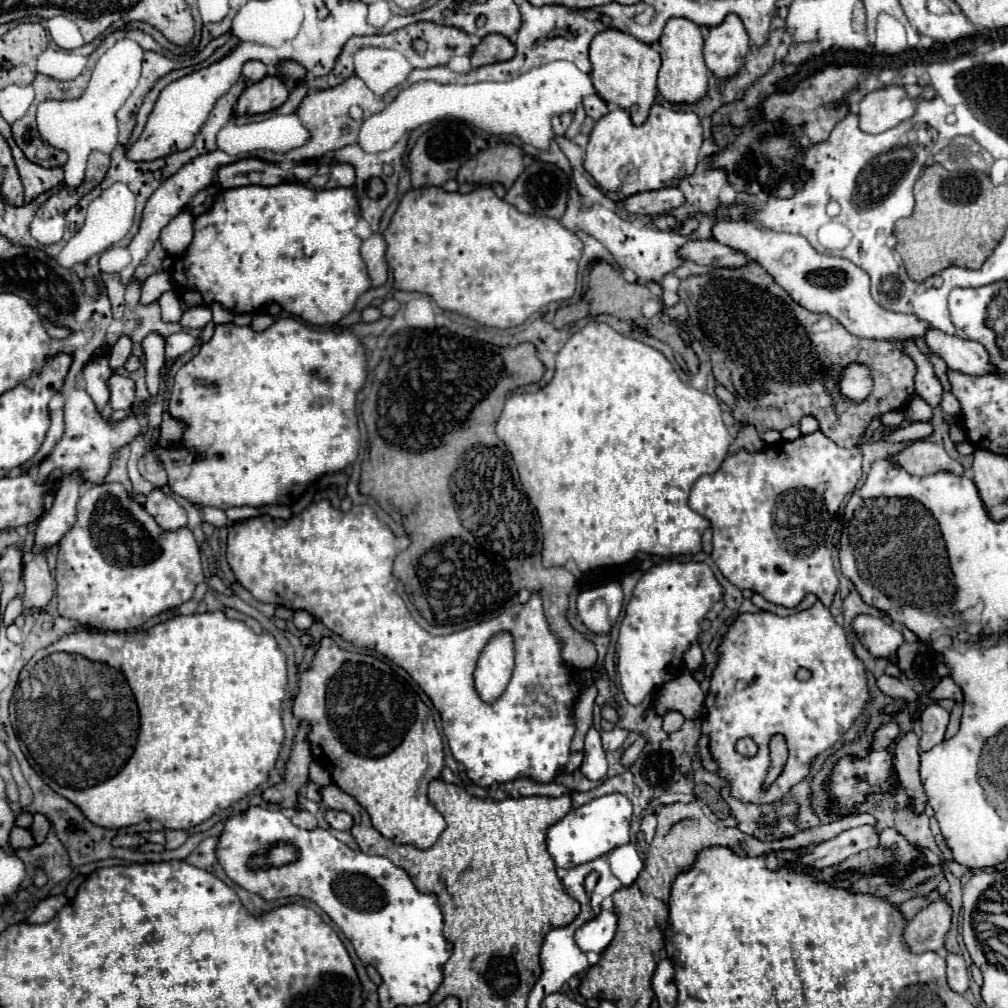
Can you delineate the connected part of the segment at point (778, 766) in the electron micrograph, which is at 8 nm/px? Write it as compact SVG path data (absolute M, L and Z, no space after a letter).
M775 735L773 739L771 739L771 771L769 771L769 777L767 777L767 785L771 785L775 779L777 779L777 775L781 773L781 769L783 769L783 763L787 761L787 743L785 743L785 737L783 735Z

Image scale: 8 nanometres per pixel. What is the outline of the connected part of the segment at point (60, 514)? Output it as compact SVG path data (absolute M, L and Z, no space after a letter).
M77 473L65 475L61 479L53 507L43 515L37 525L31 553L45 553L53 545L57 545L61 537L75 525L75 505L79 501L81 485L83 479Z

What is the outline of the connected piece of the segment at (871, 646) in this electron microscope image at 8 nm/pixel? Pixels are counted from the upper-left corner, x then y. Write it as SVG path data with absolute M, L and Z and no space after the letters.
M873 615L855 617L853 629L855 629L861 645L873 657L879 657L879 659L885 659L891 663L897 661L897 649L903 643L901 631L895 631L881 617L873 617Z

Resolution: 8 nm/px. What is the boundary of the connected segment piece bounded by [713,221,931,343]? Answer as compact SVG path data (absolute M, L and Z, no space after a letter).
M721 221L713 227L713 239L743 251L751 261L757 261L773 279L805 309L813 313L829 313L841 325L863 339L877 341L915 341L923 339L931 323L905 313L889 313L879 307L869 293L869 275L847 259L817 253L805 237L759 229L747 221Z

